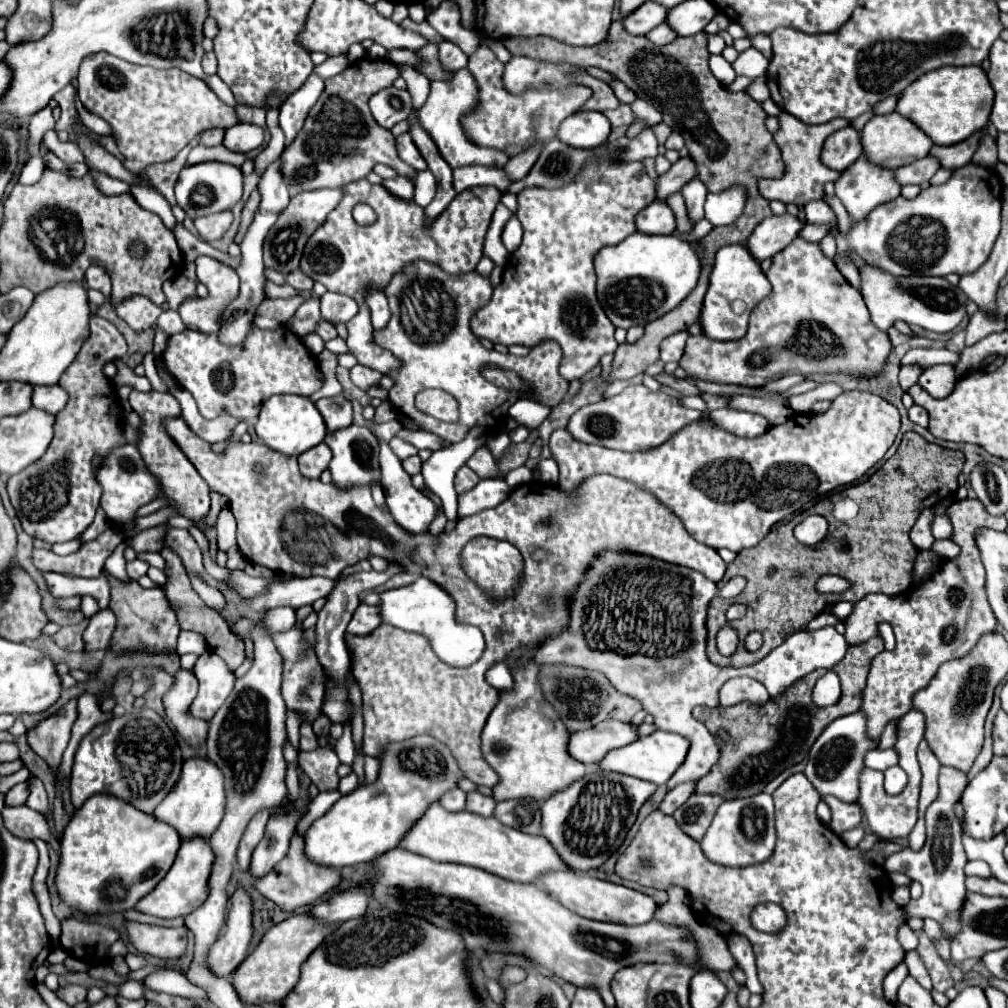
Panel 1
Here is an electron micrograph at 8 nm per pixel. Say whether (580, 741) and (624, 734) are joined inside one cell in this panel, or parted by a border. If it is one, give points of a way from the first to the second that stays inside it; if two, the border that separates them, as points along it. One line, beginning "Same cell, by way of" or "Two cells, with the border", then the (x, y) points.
Same cell, by way of (602, 737)

